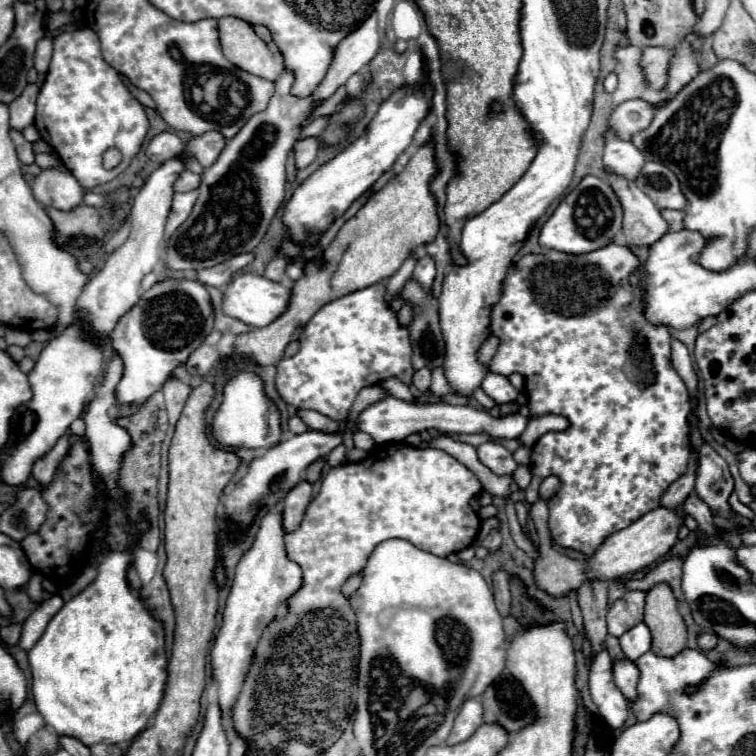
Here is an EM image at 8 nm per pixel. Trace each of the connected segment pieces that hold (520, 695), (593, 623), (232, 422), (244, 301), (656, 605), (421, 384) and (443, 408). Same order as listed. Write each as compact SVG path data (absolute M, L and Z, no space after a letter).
M501 675L495 679L481 695L481 701L485 709L483 721L499 723L507 733L515 733L525 725L531 725L537 717L531 699L513 675Z
M591 581L581 585L577 591L577 603L583 613L583 623L585 623L585 637L591 645L591 655L595 657L607 637L607 583L605 581Z
M237 373L223 389L223 403L213 419L213 435L223 447L271 447L281 439L279 411L263 393L263 381L255 373Z
M251 271L239 273L233 277L233 281L227 285L223 293L223 313L247 323L249 327L265 327L273 323L287 309L289 295L291 295L291 289L287 283L275 283Z
M661 583L647 593L645 619L651 629L651 651L663 657L675 657L687 645L687 627L677 609L677 599L669 585Z
M419 369L415 375L413 375L413 383L419 391L427 391L429 385L431 385L431 371L429 369Z
M383 397L383 401L375 401L371 407L367 407L359 419L357 427L359 431L369 433L375 443L401 443L407 435L411 433L421 433L429 429L437 429L443 435L461 435L461 433L487 433L493 439L519 439L521 433L527 427L527 417L513 413L505 417L493 417L485 409L475 409L475 407L453 407L445 403L433 403L433 405L415 405L407 403L395 397Z

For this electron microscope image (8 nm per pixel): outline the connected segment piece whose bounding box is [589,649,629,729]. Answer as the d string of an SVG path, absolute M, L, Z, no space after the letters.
M605 649L595 657L591 665L589 691L591 691L593 703L599 707L599 715L603 717L603 721L611 729L621 729L629 715L629 701L613 683L611 659Z

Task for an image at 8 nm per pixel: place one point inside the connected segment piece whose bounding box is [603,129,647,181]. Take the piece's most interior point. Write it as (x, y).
(619, 156)

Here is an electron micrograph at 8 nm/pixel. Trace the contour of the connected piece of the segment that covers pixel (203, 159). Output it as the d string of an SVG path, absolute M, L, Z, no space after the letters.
M209 131L201 137L193 137L187 143L187 151L193 157L197 157L203 167L211 167L219 157L219 153L223 151L223 147L225 147L225 137L217 131Z

